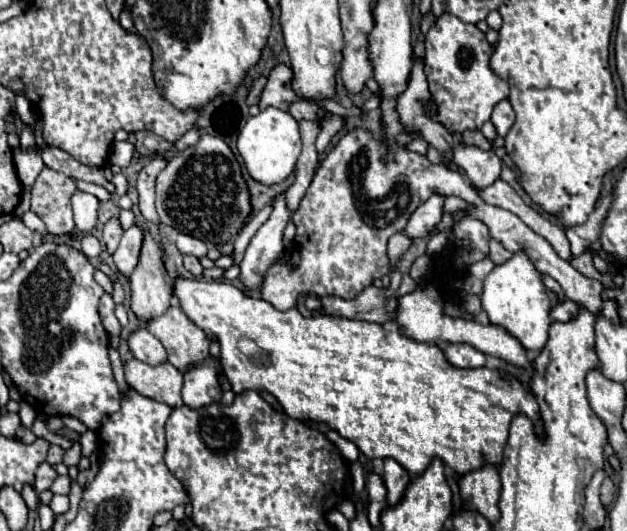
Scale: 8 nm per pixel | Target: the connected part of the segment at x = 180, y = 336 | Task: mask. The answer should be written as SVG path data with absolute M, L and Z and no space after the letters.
M177 304L165 314L145 320L143 326L165 346L167 360L181 372L195 362L203 362L209 354L205 332L193 324Z

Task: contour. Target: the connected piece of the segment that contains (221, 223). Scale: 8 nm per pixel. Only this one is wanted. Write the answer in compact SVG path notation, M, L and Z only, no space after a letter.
M203 134L199 138L197 146L191 146L191 148L179 152L173 160L169 160L167 168L159 174L159 182L157 182L157 212L161 216L159 220L163 220L163 224L167 224L183 234L189 234L197 240L207 242L209 248L223 246L225 242L229 242L233 236L237 236L243 230L245 220L253 212L251 194L249 194L247 182L241 174L241 166L237 162L235 154L219 136Z

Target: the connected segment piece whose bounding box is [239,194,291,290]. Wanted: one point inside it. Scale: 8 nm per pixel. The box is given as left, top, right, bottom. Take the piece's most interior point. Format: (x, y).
(263, 252)

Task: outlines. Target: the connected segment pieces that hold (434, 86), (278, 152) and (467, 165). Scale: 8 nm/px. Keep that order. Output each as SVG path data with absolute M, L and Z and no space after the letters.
M441 14L427 32L425 50L425 74L431 100L437 106L433 120L455 134L479 130L489 120L495 104L509 96L509 84L489 68L493 46L487 42L485 34L475 24L461 22L453 14Z
M265 108L257 116L251 116L239 132L237 148L245 160L249 174L261 184L279 184L283 182L297 164L301 154L301 136L297 120L279 108Z
M459 144L453 148L453 162L465 170L475 188L491 186L501 174L501 160L495 156L493 150L483 152L477 146Z

